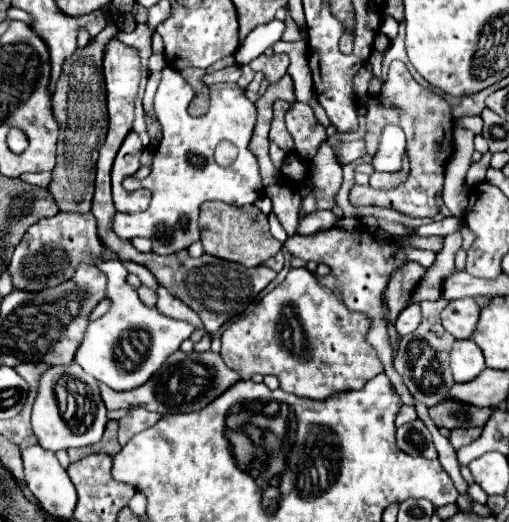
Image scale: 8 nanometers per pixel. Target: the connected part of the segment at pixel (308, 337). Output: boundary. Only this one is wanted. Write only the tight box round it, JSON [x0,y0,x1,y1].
[220,268,382,400]

